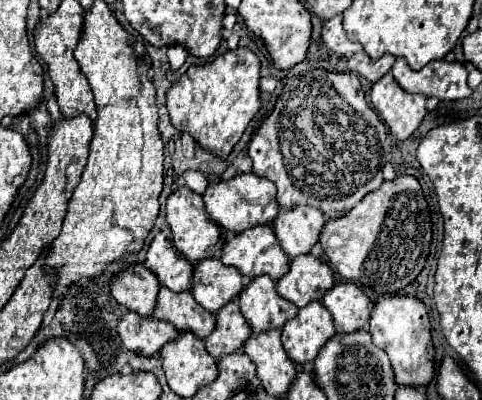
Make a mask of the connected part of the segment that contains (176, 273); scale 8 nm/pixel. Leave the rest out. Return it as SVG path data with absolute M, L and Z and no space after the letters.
M159 231L151 241L145 265L157 275L161 285L169 287L171 291L191 289L193 265L183 259L183 255L175 249L163 231Z

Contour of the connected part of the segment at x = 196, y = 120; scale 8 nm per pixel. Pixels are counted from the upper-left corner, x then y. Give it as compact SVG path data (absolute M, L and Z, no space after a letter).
M249 47L229 49L205 65L191 65L167 91L171 123L223 159L241 139L259 107L259 59Z

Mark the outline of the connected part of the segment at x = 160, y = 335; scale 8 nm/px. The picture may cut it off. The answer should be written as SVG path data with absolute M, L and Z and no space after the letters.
M127 311L119 323L117 333L121 337L123 347L135 351L139 355L157 355L159 349L177 335L175 327L167 321L159 321L153 317L141 317L135 311Z

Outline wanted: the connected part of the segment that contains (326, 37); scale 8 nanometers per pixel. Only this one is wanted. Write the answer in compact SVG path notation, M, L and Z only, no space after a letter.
M341 15L339 17L333 17L333 19L327 19L323 21L323 31L321 31L321 39L325 43L327 49L331 49L333 53L337 55L343 55L343 57L351 57L353 53L359 53L363 51L363 45L359 43L353 43L345 37L345 31L343 31L343 25L341 25Z

